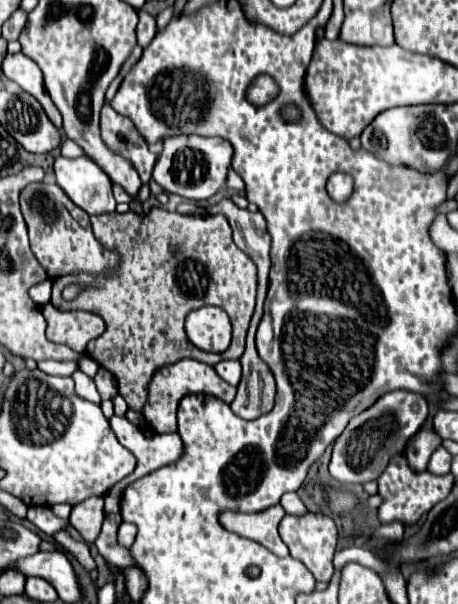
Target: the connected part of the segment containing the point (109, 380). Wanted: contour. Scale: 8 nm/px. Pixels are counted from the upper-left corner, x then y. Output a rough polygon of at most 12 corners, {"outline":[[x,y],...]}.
{"outline":[[99,367],[93,377],[101,399],[117,393],[115,379],[107,369]]}

